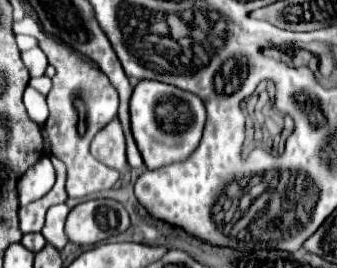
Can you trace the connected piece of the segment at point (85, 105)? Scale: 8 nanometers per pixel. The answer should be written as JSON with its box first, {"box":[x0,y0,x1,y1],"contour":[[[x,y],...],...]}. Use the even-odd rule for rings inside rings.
{"box":[19,17,119,233],"contour":[[[27,17],[25,23],[27,23],[27,33],[31,33],[39,39],[41,51],[47,55],[49,63],[57,71],[53,77],[53,89],[47,95],[49,119],[45,123],[49,139],[51,139],[51,151],[55,155],[50,157],[53,167],[55,167],[55,185],[41,199],[37,199],[25,207],[19,207],[19,229],[23,233],[37,233],[43,229],[47,209],[51,205],[65,203],[67,193],[69,193],[69,197],[85,197],[95,191],[111,189],[115,185],[115,181],[119,179],[119,171],[109,169],[107,165],[103,165],[89,153],[89,143],[95,137],[95,133],[101,131],[101,127],[105,127],[117,115],[119,97],[117,97],[117,91],[113,91],[113,85],[109,83],[109,79],[101,73],[101,69],[93,61],[89,61],[81,53],[73,51],[71,47],[47,37],[43,33],[43,29],[39,27],[39,23],[33,21],[31,17]],[[79,107],[81,107],[81,111],[79,111]],[[66,178],[67,191],[65,188]]]}

